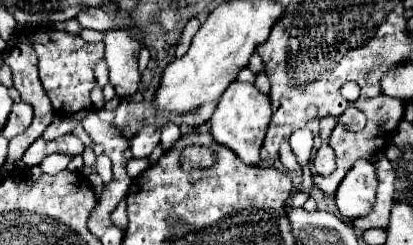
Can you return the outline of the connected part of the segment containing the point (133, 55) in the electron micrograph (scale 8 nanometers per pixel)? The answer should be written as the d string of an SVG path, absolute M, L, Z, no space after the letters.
M112 30L104 32L106 44L106 62L110 68L110 82L116 86L116 94L132 96L140 84L140 70L138 70L138 52L140 42L132 40L128 30Z

